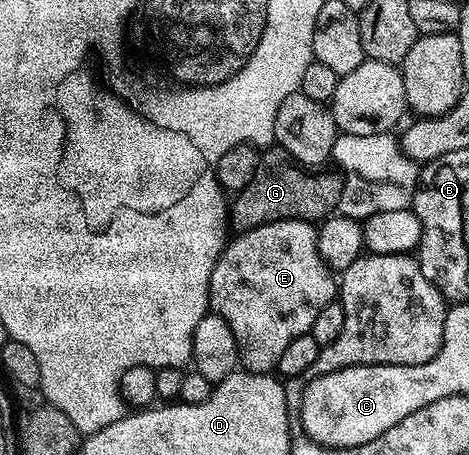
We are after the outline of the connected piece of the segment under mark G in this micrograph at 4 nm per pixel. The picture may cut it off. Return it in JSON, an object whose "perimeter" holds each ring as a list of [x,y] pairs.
{"perimeter":[[[272,145],[266,148],[259,156],[257,173],[253,173],[253,181],[249,181],[249,185],[245,185],[245,189],[241,189],[230,200],[230,230],[242,233],[282,219],[326,219],[336,210],[341,200],[344,182],[344,176],[338,170],[327,170],[304,167],[284,147]]]}

